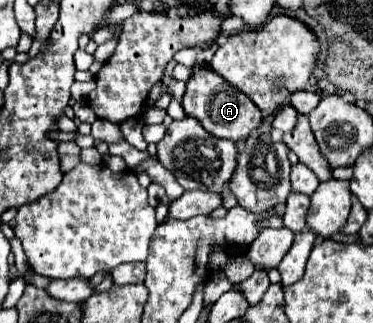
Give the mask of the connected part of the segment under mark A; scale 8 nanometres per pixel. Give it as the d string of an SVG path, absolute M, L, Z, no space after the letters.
M208 62L196 64L190 80L186 82L182 106L184 106L186 114L198 118L200 124L204 128L208 128L208 132L212 136L228 138L232 142L246 140L250 136L250 132L256 130L262 122L262 112L258 110L258 106L248 96L244 96L238 88L232 88L232 84L228 84L222 76L216 76L216 72L212 72Z

